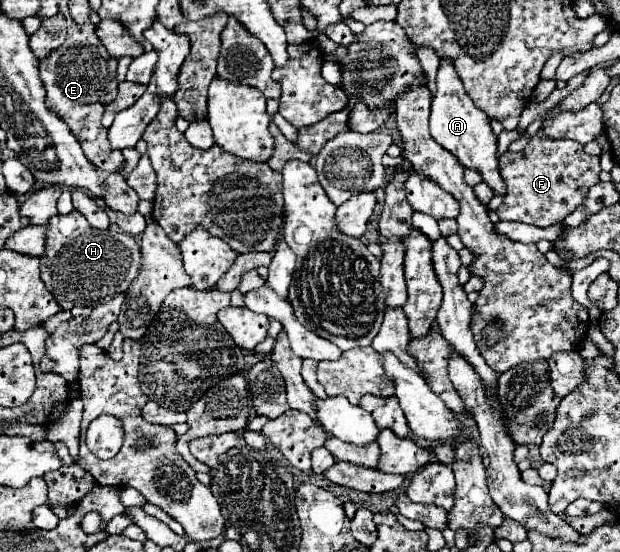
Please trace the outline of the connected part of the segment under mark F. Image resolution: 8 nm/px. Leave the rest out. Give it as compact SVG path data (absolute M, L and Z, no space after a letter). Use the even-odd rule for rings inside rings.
M539 129L527 147L519 153L505 153L499 157L501 177L507 185L503 205L497 209L503 221L521 221L535 227L549 227L561 223L587 197L589 187L599 183L599 157L587 155L581 143L569 139L549 139Z

